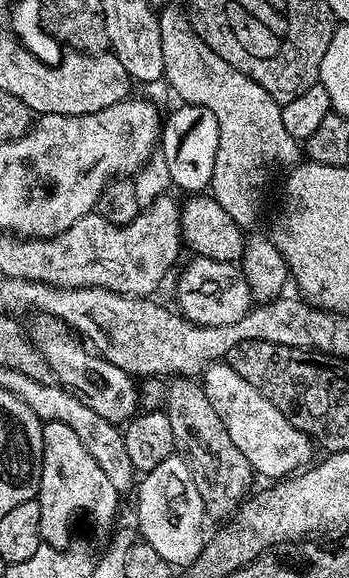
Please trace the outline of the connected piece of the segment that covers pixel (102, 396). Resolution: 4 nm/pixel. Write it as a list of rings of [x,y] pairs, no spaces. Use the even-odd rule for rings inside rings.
[[[38,315],[34,320],[37,321],[31,326],[28,325],[27,331],[33,339],[34,346],[41,351],[47,366],[52,370],[56,383],[66,388],[75,398],[79,398],[83,406],[91,406],[95,414],[100,414],[102,418],[107,418],[115,425],[124,425],[138,415],[139,388],[134,377],[86,347],[77,333],[69,329],[59,318]]]

